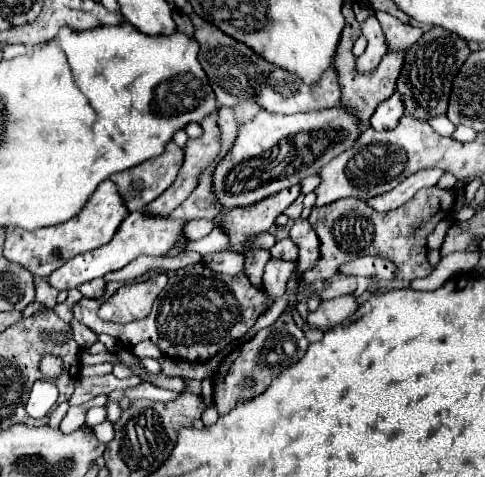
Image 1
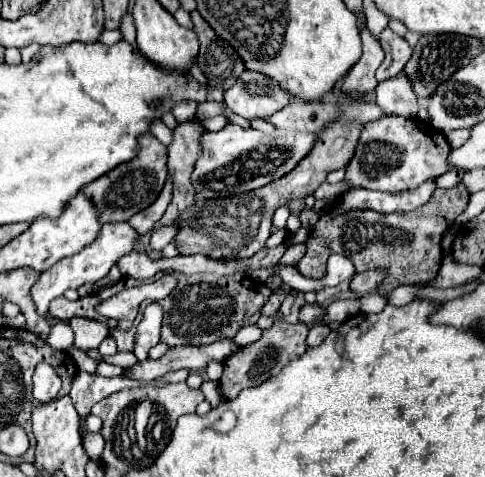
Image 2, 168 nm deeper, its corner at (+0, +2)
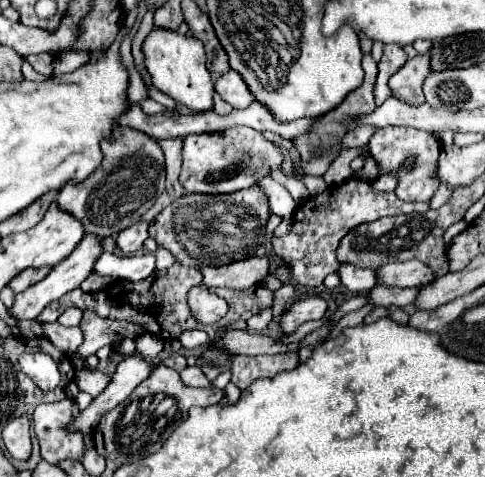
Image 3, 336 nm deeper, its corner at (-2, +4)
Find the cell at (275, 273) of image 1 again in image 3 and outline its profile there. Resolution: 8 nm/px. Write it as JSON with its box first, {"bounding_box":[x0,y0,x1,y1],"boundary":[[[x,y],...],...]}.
{"bounding_box":[248,307,272,331],"boundary":[[[272,307],[262,309],[258,315],[254,315],[254,317],[248,321],[248,329],[256,329],[256,331],[260,331],[260,329],[264,329],[270,321],[272,321]]]}

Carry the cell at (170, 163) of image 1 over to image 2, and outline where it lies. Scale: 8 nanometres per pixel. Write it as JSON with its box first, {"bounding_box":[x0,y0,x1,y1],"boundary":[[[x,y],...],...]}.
{"bounding_box":[80,133,168,225],"boundary":[[[144,133],[140,135],[140,149],[132,161],[118,165],[116,169],[112,169],[112,173],[106,173],[104,177],[98,177],[96,181],[92,181],[92,185],[84,185],[80,193],[84,193],[96,205],[102,217],[100,219],[102,225],[128,221],[132,215],[144,211],[148,205],[152,205],[152,201],[156,201],[168,177],[166,159],[168,159],[166,147],[154,135]]]}

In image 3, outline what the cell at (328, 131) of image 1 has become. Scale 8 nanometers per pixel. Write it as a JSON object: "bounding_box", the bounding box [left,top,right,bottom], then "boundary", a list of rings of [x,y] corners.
{"bounding_box":[180,127,282,193],"boundary":[[[234,127],[222,133],[202,133],[188,135],[184,139],[184,163],[180,173],[180,183],[188,193],[234,193],[246,189],[264,177],[270,177],[274,169],[282,167],[282,153],[266,141],[258,131],[250,127]]]}

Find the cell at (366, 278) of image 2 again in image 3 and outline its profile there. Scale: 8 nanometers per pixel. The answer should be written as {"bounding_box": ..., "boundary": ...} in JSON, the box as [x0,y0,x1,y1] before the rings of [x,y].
{"bounding_box":[376,261,432,287],"boundary":[[[420,261],[388,263],[376,269],[376,283],[386,287],[420,287],[432,279],[430,269]]]}

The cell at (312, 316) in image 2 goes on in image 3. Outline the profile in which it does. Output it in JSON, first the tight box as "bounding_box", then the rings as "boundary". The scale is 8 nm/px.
{"bounding_box":[280,297,326,333],"boundary":[[[306,297],[296,301],[280,319],[280,329],[282,333],[292,333],[300,323],[312,321],[312,319],[322,319],[326,313],[326,301],[320,297]]]}

